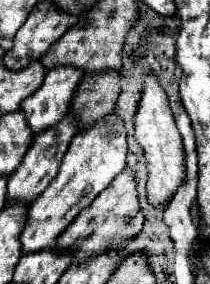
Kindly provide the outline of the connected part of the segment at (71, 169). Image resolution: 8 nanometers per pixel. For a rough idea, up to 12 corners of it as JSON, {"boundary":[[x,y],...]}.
{"boundary":[[109,114],[75,134],[27,208],[23,256],[59,232],[125,168],[127,130]]}

